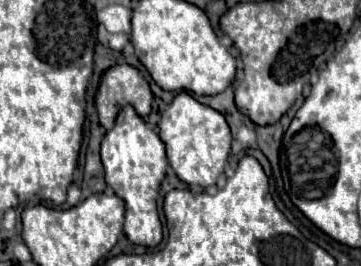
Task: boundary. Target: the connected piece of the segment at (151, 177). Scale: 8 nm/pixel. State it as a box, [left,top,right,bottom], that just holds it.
[101,105,167,247]

